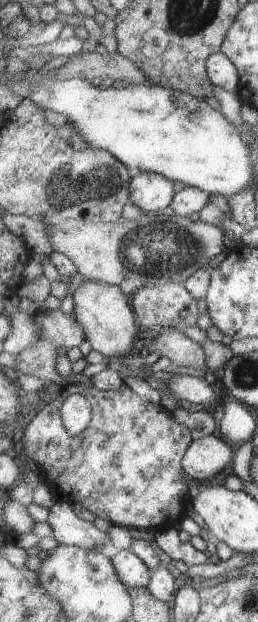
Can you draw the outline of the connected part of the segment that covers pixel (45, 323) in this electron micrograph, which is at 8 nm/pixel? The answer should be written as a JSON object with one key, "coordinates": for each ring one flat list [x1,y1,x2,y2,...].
{"coordinates":[[44,309,37,315,37,326,41,328,41,339,56,346,56,349,78,347,85,337,85,329,74,313,66,315,62,309]]}

